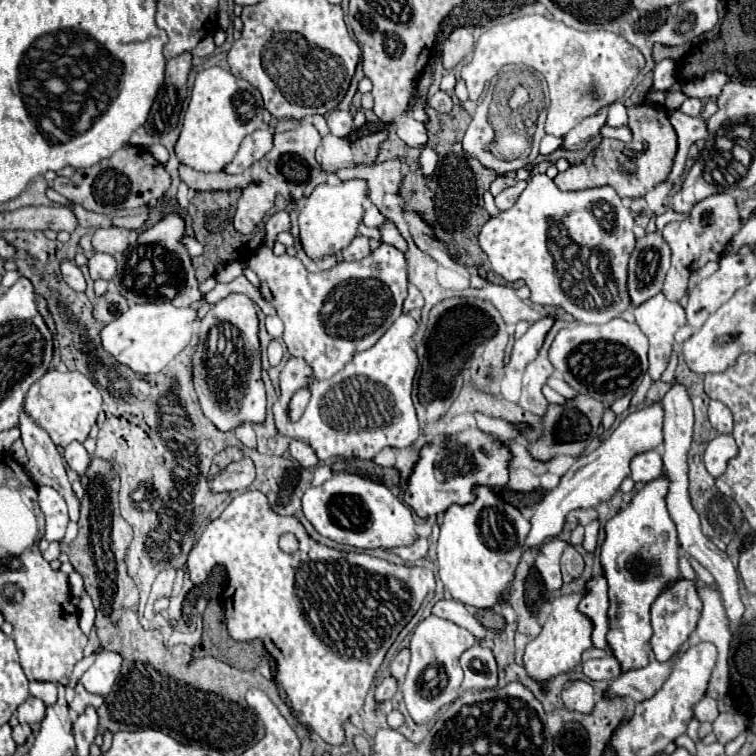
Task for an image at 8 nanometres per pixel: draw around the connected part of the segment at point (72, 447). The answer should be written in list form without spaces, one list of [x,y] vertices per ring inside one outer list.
[[[71,442],[67,448],[65,448],[65,460],[67,460],[67,464],[81,476],[81,474],[85,474],[85,470],[87,470],[87,466],[89,466],[89,462],[91,462],[91,456],[87,454],[87,450],[85,450],[85,446],[81,444],[81,442]]]

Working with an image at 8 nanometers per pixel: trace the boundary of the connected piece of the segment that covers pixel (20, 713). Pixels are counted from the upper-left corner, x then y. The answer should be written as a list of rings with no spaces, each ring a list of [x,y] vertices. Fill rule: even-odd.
[[[29,696],[19,708],[17,708],[17,718],[21,724],[37,724],[45,718],[45,702],[39,698]]]

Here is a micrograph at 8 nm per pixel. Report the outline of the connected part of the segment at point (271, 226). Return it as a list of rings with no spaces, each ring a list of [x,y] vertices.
[[[281,210],[281,212],[275,212],[269,220],[267,220],[267,234],[265,234],[265,244],[273,246],[275,244],[275,236],[283,230],[289,230],[291,228],[291,220],[289,220],[289,212],[287,210]]]

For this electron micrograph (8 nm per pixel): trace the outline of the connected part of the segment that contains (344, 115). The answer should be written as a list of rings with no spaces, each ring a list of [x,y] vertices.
[[[333,110],[327,116],[327,124],[333,136],[349,136],[353,130],[353,116],[343,110]]]

